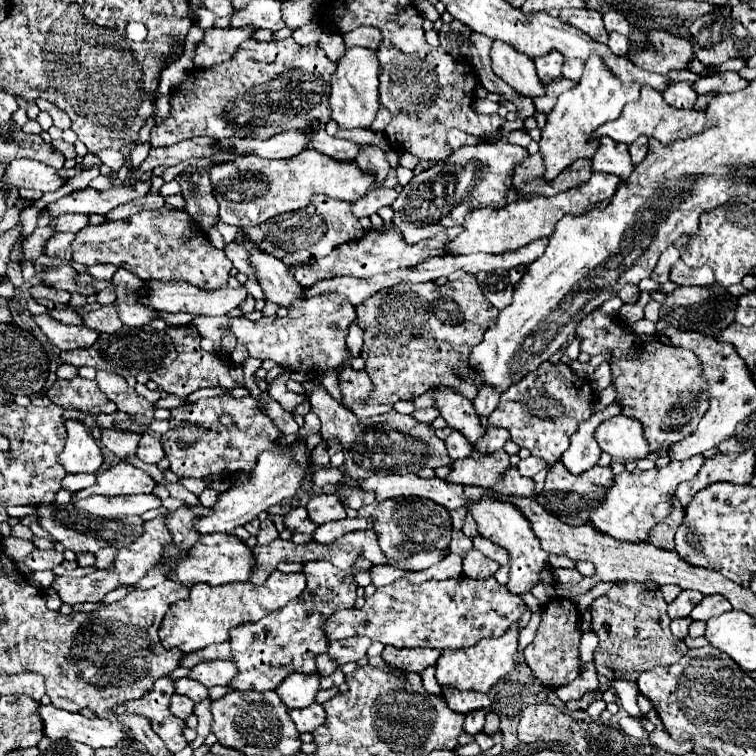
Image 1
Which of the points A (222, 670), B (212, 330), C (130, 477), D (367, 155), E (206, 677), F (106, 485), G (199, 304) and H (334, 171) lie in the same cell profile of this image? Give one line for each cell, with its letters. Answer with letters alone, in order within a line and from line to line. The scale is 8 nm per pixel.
A E
B
C F
D
G
H

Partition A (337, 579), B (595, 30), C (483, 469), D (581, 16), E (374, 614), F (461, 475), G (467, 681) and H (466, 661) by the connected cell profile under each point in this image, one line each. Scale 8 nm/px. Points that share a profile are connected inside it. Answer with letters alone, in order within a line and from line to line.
A
B D
C F
E
G H

